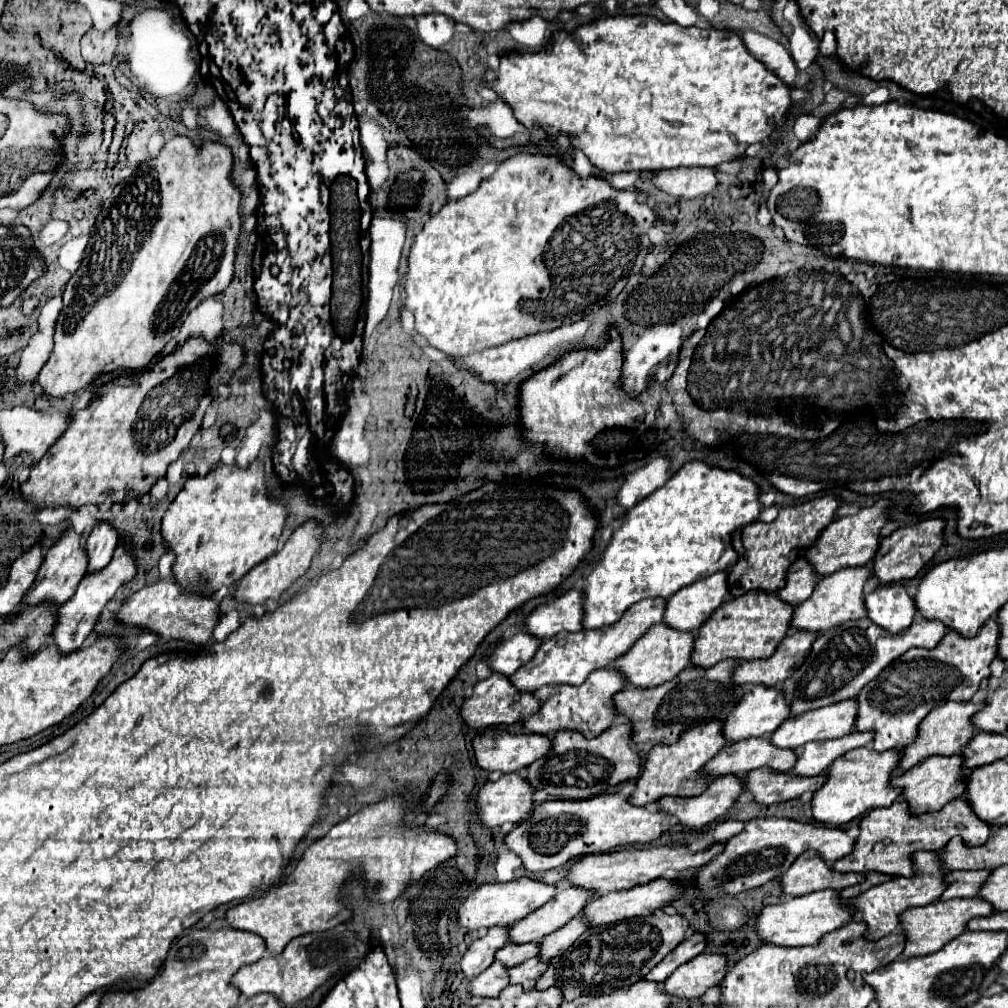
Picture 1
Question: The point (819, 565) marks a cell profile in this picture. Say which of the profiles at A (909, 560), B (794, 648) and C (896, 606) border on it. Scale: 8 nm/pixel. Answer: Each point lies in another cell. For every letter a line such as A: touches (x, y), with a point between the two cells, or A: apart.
A: touches (876, 551)
B: apart
C: apart

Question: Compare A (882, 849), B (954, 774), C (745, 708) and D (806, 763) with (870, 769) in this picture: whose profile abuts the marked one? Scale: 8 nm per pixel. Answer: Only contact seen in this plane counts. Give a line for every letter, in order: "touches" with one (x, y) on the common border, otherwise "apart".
A: touches (881, 807)
B: touches (893, 786)
C: apart
D: touches (844, 754)

